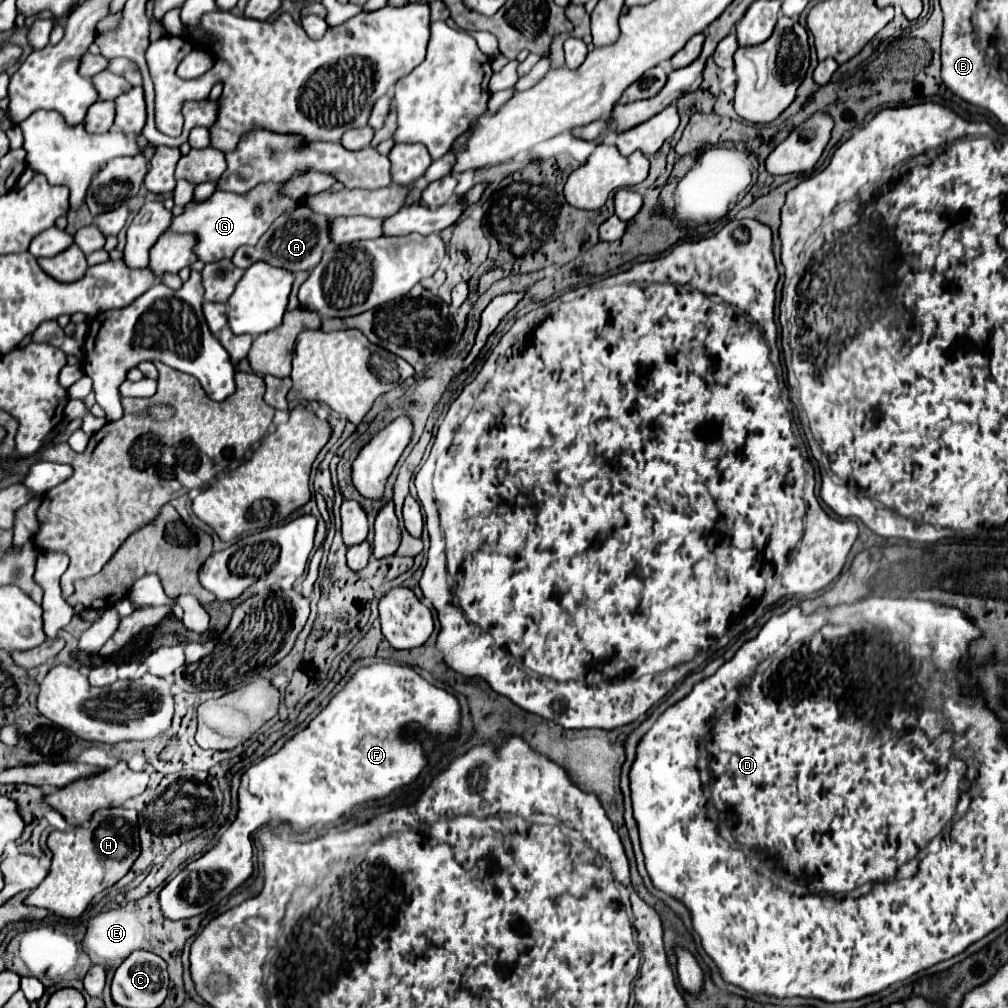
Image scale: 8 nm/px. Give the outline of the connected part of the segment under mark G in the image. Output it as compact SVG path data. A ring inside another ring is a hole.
M261 184L247 194L233 194L233 192L223 192L217 190L211 198L203 202L191 202L185 206L183 214L175 216L167 228L167 232L175 234L191 234L195 236L195 246L193 254L197 256L199 262L211 264L219 262L223 258L231 258L239 246L253 246L265 234L265 230L273 224L273 220L281 214L289 214L297 204L291 200L279 196L279 188L283 184ZM261 206L261 216L255 214L255 210Z

